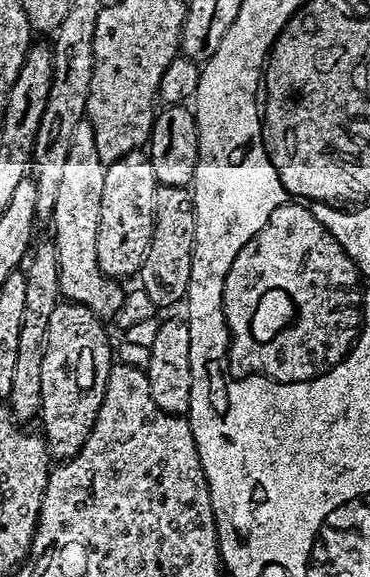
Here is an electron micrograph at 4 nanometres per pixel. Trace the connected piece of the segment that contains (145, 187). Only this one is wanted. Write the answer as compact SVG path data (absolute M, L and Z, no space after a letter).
M145 150L132 151L107 166L104 177L104 194L100 196L100 221L96 233L96 257L100 269L107 275L111 277L137 276L141 272L146 250L152 241L156 189L159 185L158 178L152 173L149 154Z

